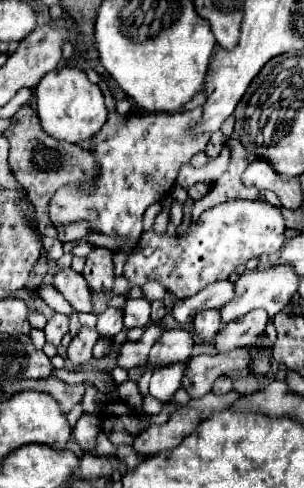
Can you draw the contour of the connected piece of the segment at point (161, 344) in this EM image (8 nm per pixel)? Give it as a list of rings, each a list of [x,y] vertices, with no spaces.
[[[184,329],[164,331],[162,337],[150,349],[148,367],[160,369],[160,367],[168,367],[174,363],[186,363],[190,359],[192,347],[194,347],[192,333]]]

